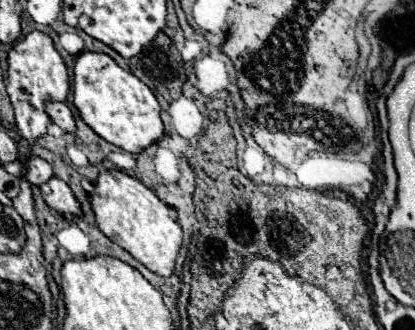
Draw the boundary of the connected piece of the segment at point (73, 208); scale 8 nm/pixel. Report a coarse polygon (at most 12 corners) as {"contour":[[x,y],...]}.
{"contour":[[60,178],[44,184],[42,196],[50,208],[68,218],[82,216],[80,202]]}

